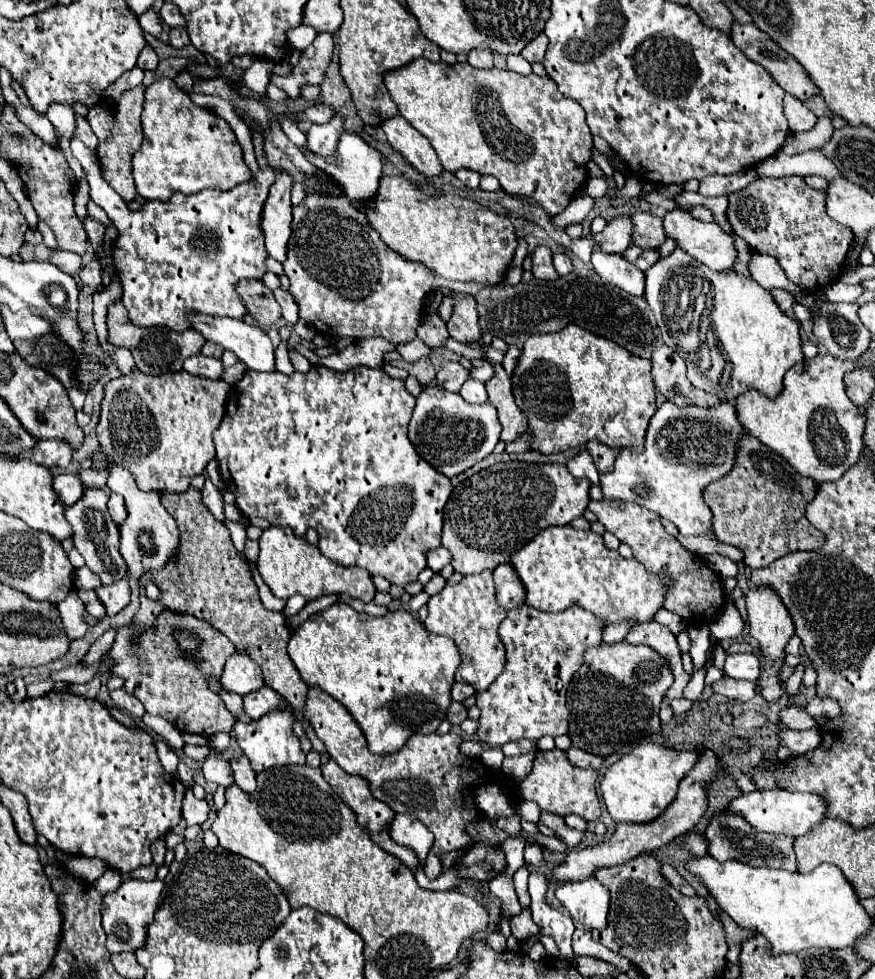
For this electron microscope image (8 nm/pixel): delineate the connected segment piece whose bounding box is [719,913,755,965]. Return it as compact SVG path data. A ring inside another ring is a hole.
M721 913L721 923L725 927L725 939L727 939L727 945L729 945L729 953L727 953L727 961L729 963L739 963L739 953L741 953L741 945L745 939L751 939L755 933L753 931L745 931L743 927L737 927L729 915L723 915Z

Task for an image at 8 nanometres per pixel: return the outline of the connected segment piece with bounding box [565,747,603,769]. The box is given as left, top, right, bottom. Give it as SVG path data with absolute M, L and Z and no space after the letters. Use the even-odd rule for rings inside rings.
M569 747L565 753L567 753L569 763L573 763L573 765L577 765L577 767L591 767L591 769L599 769L599 767L601 767L601 763L603 763L603 759L601 759L601 757L585 755L585 753L577 751L575 747Z

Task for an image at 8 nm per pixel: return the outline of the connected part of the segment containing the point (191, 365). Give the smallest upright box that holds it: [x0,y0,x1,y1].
[183,355,223,379]

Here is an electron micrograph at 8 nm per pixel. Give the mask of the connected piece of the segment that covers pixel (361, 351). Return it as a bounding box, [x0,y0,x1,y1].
[295,339,395,371]

